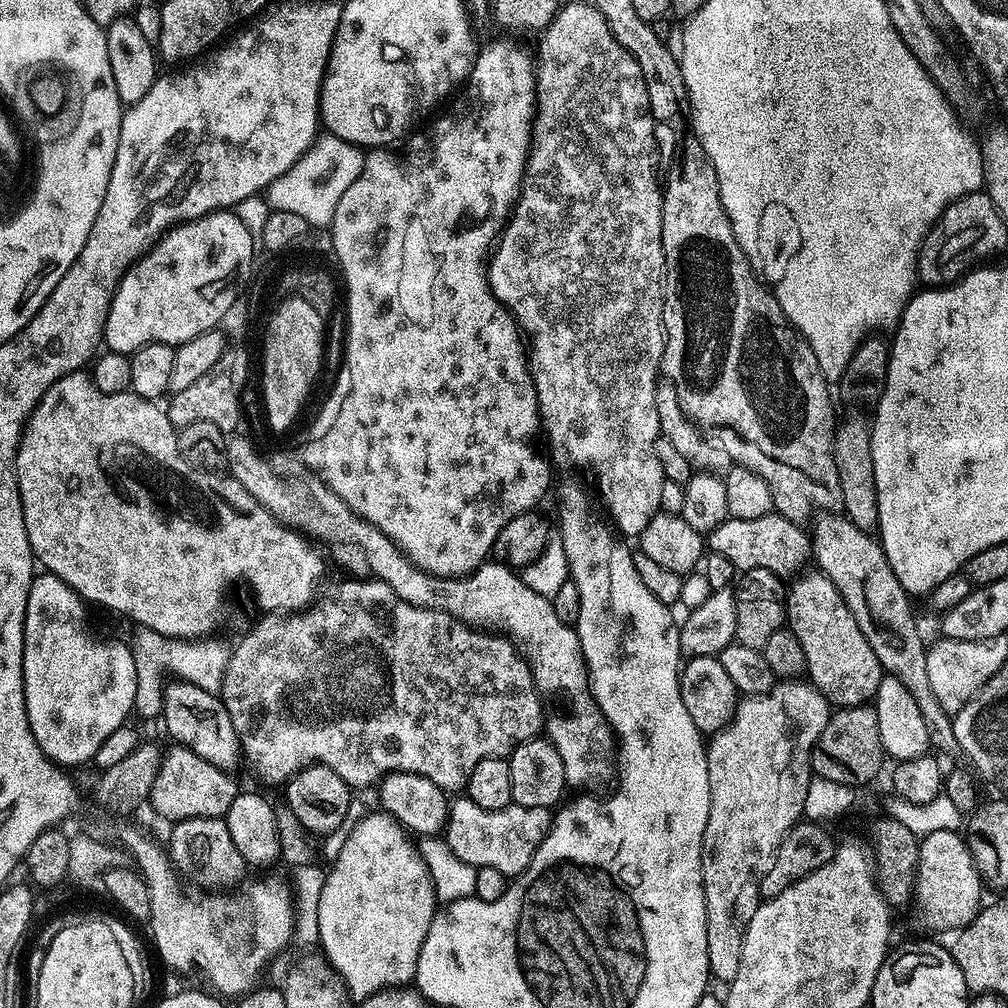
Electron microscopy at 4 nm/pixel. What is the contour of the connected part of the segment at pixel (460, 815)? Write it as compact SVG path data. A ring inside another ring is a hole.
M453 799L448 812L446 839L449 846L462 858L477 869L482 866L494 866L494 870L502 870L502 874L515 878L526 871L538 846L544 841L552 828L553 813L538 806L518 806L509 804L502 810L482 810L472 800Z

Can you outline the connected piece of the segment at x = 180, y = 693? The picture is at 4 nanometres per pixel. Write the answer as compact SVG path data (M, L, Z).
M169 683L164 690L163 720L165 730L176 739L173 741L179 747L198 754L198 758L206 758L206 762L225 770L232 770L236 763L241 763L240 739L219 695L188 683Z

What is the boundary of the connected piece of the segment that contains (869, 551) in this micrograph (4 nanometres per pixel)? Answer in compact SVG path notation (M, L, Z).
M836 514L820 519L812 530L813 557L818 562L819 571L828 576L842 594L858 628L877 655L881 669L899 678L916 701L925 723L929 747L961 759L964 753L955 737L953 717L942 709L930 687L926 671L928 648L912 616L911 597L898 582L879 541L871 533L854 526L847 517L832 515Z

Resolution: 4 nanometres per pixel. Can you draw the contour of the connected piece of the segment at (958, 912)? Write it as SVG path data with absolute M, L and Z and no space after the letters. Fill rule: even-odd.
M934 830L919 841L920 857L914 873L914 904L928 928L965 928L982 907L982 881L974 866L967 839L959 831Z

